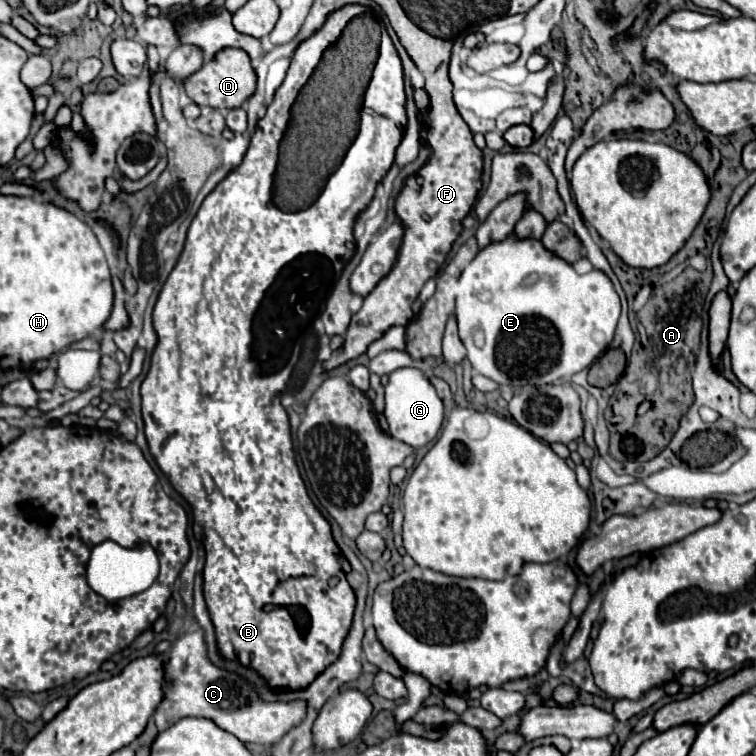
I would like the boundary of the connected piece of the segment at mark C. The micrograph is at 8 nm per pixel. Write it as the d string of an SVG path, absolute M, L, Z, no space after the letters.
M202 629L186 633L172 643L170 651L166 653L164 677L164 697L152 715L160 731L182 717L206 717L212 719L220 729L232 733L242 743L270 745L276 743L292 727L296 727L306 715L306 703L264 703L254 691L244 685L244 681L240 681L240 677L236 679L230 673L214 667L206 657Z

